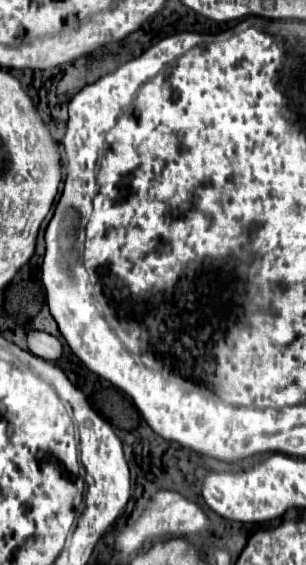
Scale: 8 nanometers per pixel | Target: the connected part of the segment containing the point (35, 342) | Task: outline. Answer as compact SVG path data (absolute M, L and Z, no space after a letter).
M29 329L25 333L25 343L27 343L27 349L41 357L41 359L47 359L47 361L55 361L61 357L61 351L63 351L63 345L59 343L57 337L45 333L45 331L35 331L35 329Z

